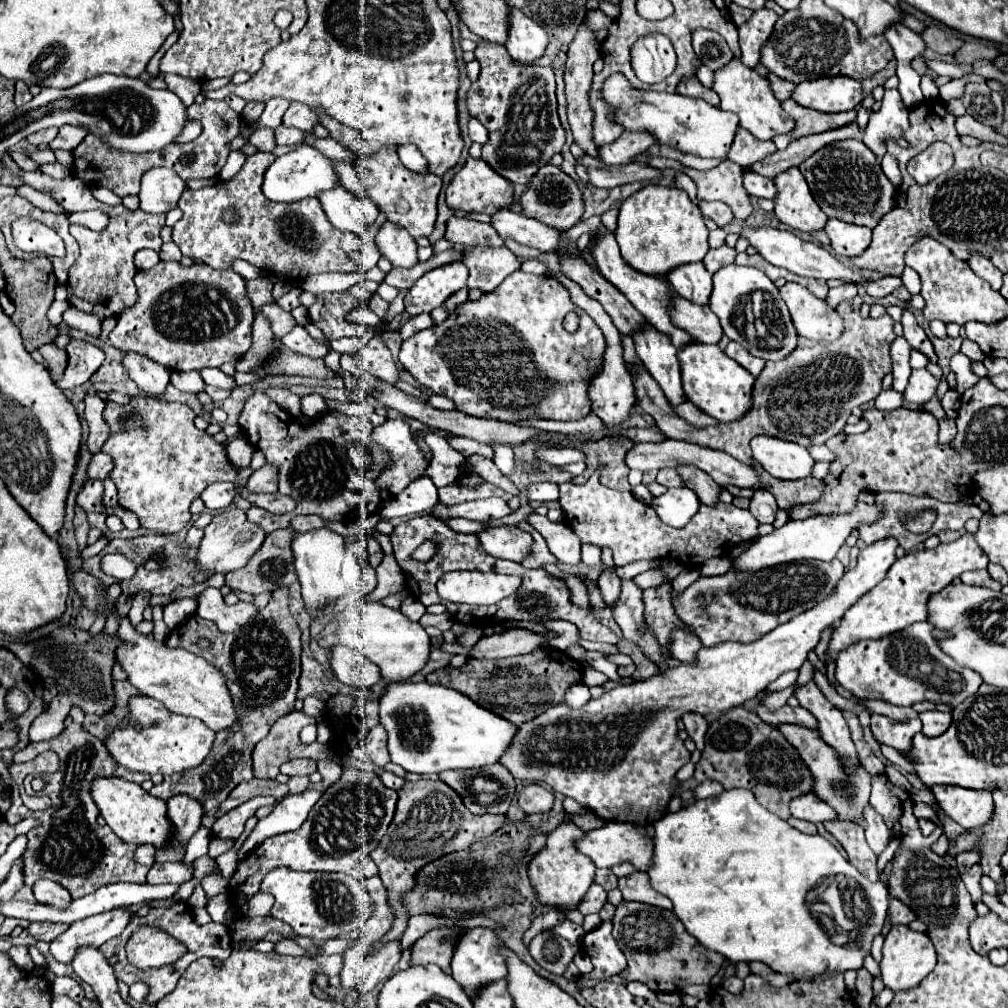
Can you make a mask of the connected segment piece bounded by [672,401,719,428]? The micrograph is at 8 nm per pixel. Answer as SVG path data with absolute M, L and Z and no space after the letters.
M686 401L683 403L683 406L674 406L672 407L683 420L687 420L689 424L693 424L693 426L715 426L715 424L719 424L719 422L715 422L715 418L711 418L709 414L703 414L693 402Z

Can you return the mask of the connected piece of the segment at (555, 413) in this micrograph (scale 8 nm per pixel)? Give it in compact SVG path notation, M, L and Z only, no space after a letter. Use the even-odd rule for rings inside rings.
M525 272L511 274L493 292L479 300L461 304L443 324L435 324L407 338L399 352L403 368L433 394L451 398L457 410L477 418L493 420L521 420L521 418L551 418L551 420L579 420L591 412L589 382L593 370L603 364L605 338L593 318L577 308L567 288L553 276L535 276ZM567 312L579 314L579 330L569 334L563 328Z

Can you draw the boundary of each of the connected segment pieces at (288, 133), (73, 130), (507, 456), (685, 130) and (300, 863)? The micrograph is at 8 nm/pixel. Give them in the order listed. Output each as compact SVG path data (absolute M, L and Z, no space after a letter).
M279 126L275 130L275 138L277 138L277 144L287 144L287 146L293 146L293 144L299 144L305 140L305 132L299 130L299 128L289 128L289 126Z
M61 126L59 134L55 136L53 142L49 142L51 150L69 150L73 152L75 146L79 146L83 142L83 138L87 136L87 130L83 130L81 126Z
M489 444L491 448L493 448L493 452L495 452L495 456L493 456L493 462L495 462L495 466L505 474L505 476L509 476L511 472L513 472L513 450L509 448L509 446L503 446L503 444Z
M613 74L605 82L603 96L607 104L615 108L615 120L627 130L647 130L655 134L657 142L699 158L725 158L739 128L739 118L735 118L731 112L723 112L721 108L715 108L703 100L681 94L635 90L629 86L623 74Z
M353 768L345 770L341 780L327 788L323 798L311 808L299 830L269 836L239 862L229 884L231 894L237 896L231 898L237 918L247 918L247 900L259 892L261 880L275 870L275 866L287 866L299 872L343 872L355 880L375 876L377 866L371 860L371 852L385 836L395 812L395 804L397 792L385 788L377 774L365 774Z

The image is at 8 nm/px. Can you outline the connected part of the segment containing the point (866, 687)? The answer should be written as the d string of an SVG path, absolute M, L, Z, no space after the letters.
M913 622L907 630L899 630L899 634L855 642L855 646L847 646L847 650L841 650L837 656L835 678L845 690L863 700L879 698L895 706L911 706L929 700L933 704L949 704L955 708L965 698L973 696L983 680L977 672L953 662L939 648L939 640L947 636L951 634L937 630L929 622Z

